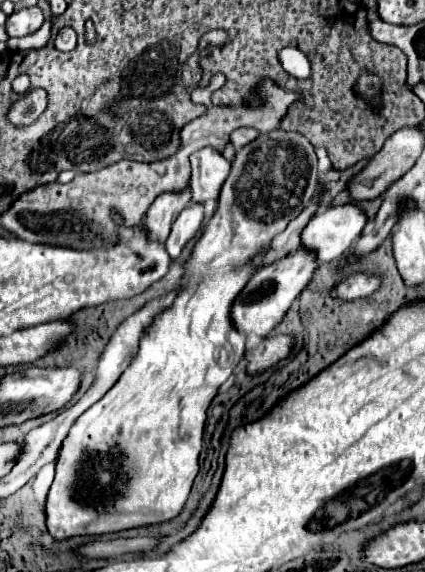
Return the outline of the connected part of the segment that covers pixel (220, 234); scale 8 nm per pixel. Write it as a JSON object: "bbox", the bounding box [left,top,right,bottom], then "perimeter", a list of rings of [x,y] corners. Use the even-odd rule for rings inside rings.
{"bbox":[47,129,317,541],"perimeter":[[[275,129],[267,135],[259,135],[253,143],[245,145],[237,155],[235,161],[231,165],[231,173],[221,189],[221,197],[217,203],[217,213],[213,215],[213,219],[207,223],[201,239],[197,241],[191,259],[187,261],[185,269],[189,275],[189,283],[181,287],[179,297],[175,299],[173,307],[169,307],[167,311],[159,313],[155,317],[155,323],[145,331],[143,339],[141,339],[141,347],[137,357],[133,359],[133,363],[125,369],[125,373],[119,377],[119,381],[105,393],[103,399],[99,399],[93,407],[89,407],[71,427],[69,435],[65,437],[61,451],[59,451],[59,459],[57,459],[57,475],[55,481],[49,489],[47,495],[47,529],[53,535],[55,541],[63,541],[69,537],[77,537],[77,535],[107,535],[107,533],[117,533],[117,531],[125,531],[125,529],[135,529],[135,527],[143,527],[143,525],[155,525],[155,523],[163,523],[163,521],[171,521],[175,519],[183,507],[185,501],[189,497],[193,479],[199,473],[199,453],[201,453],[201,441],[203,441],[203,425],[205,425],[205,413],[207,407],[211,405],[211,399],[215,397],[217,389],[221,387],[221,383],[227,381],[229,375],[213,375],[217,369],[235,369],[245,353],[245,335],[239,333],[233,323],[229,321],[229,311],[231,311],[231,303],[235,299],[235,295],[239,295],[239,291],[247,285],[247,281],[251,279],[251,275],[255,273],[255,267],[249,265],[249,259],[255,257],[255,253],[259,253],[267,241],[271,241],[275,237],[275,233],[281,233],[287,223],[291,219],[295,219],[295,215],[299,215],[303,211],[303,205],[307,205],[311,201],[311,197],[317,191],[317,157],[315,157],[315,149],[311,147],[311,143],[299,135],[299,133],[285,133],[281,129]]]}

